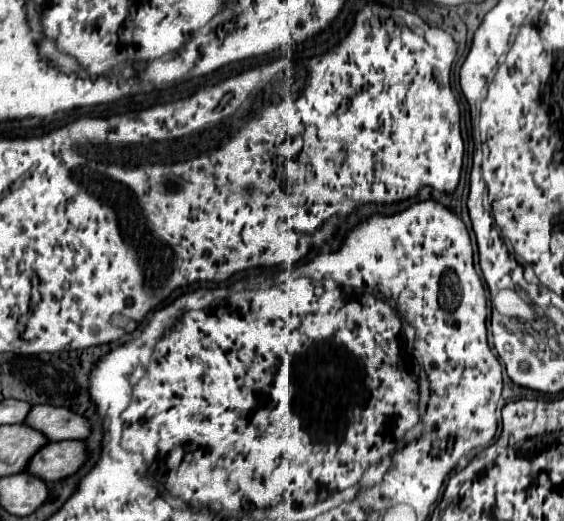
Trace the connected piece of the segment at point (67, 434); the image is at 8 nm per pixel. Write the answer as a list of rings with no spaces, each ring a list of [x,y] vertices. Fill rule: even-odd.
[[[52,405],[32,407],[32,411],[26,417],[26,425],[42,431],[52,441],[62,439],[84,441],[92,433],[92,423],[86,417],[72,413],[70,409]]]

